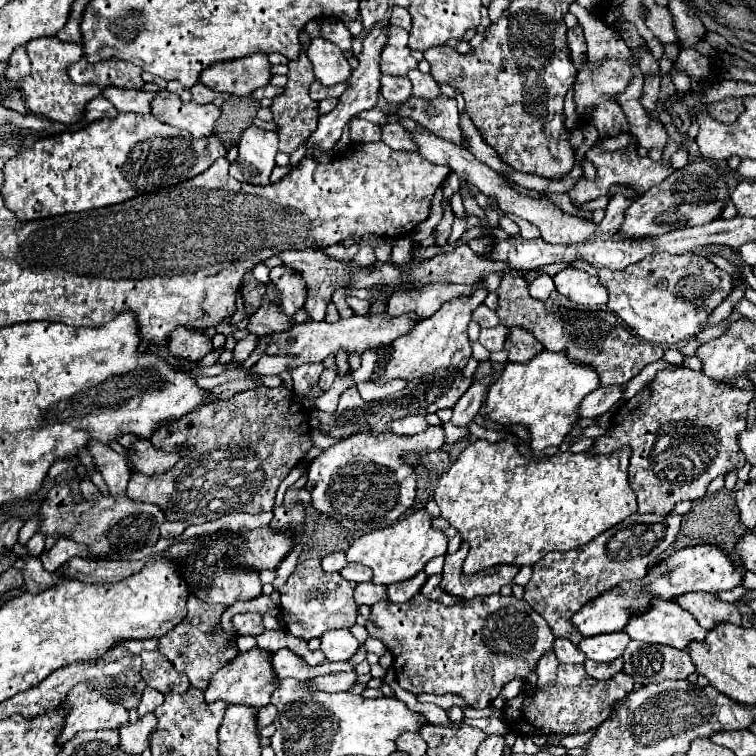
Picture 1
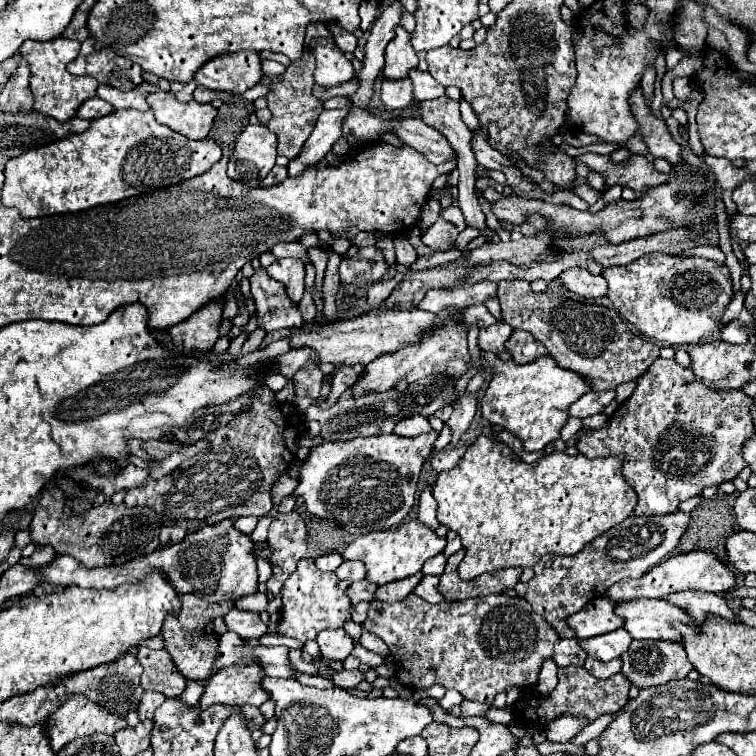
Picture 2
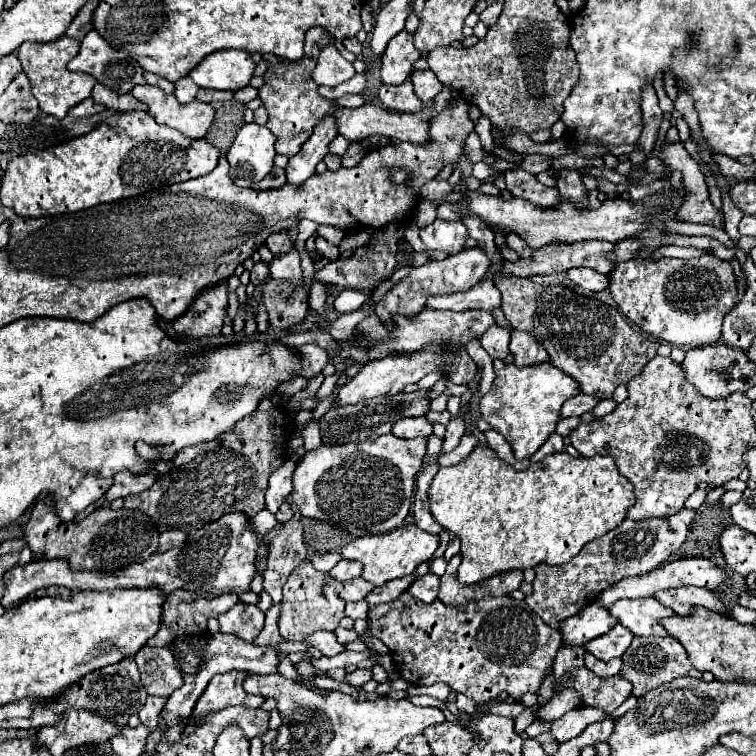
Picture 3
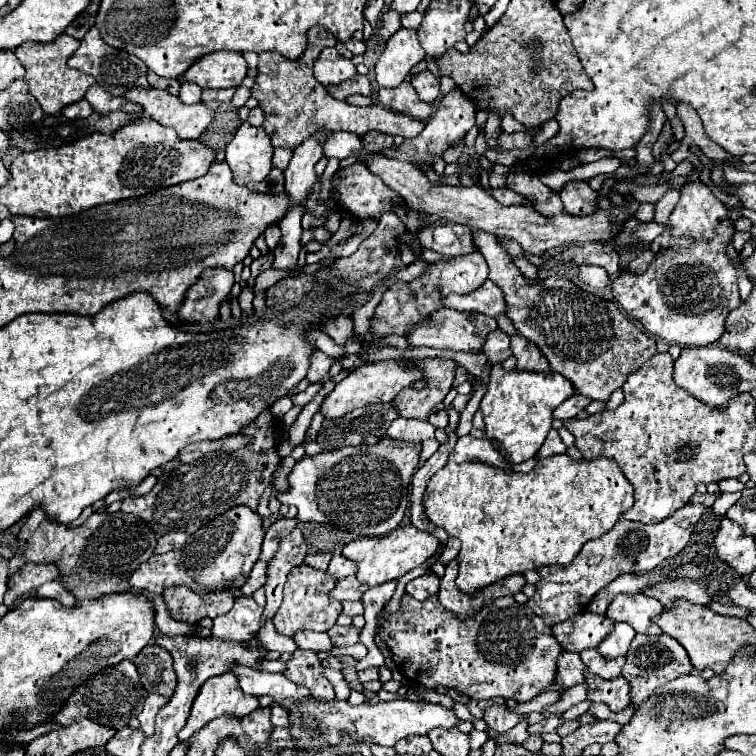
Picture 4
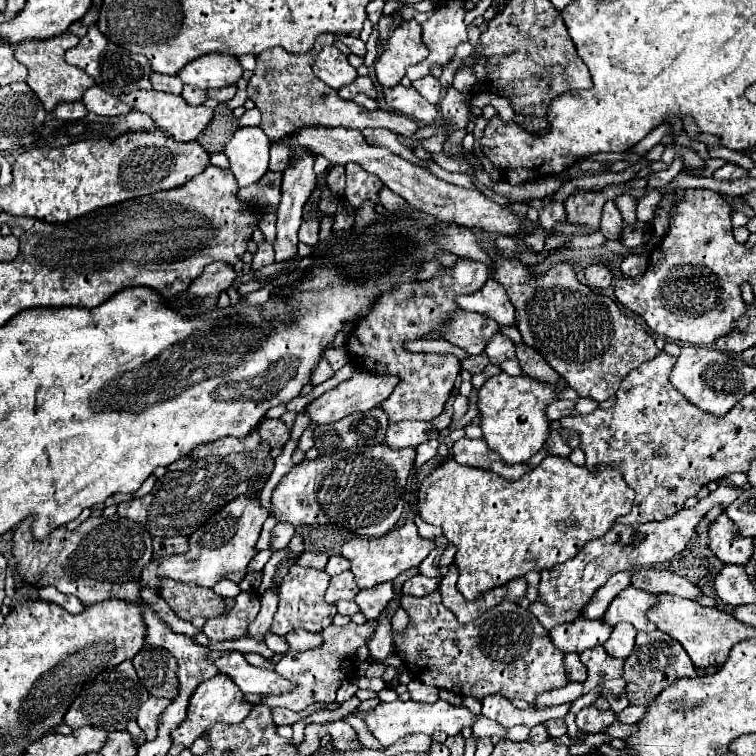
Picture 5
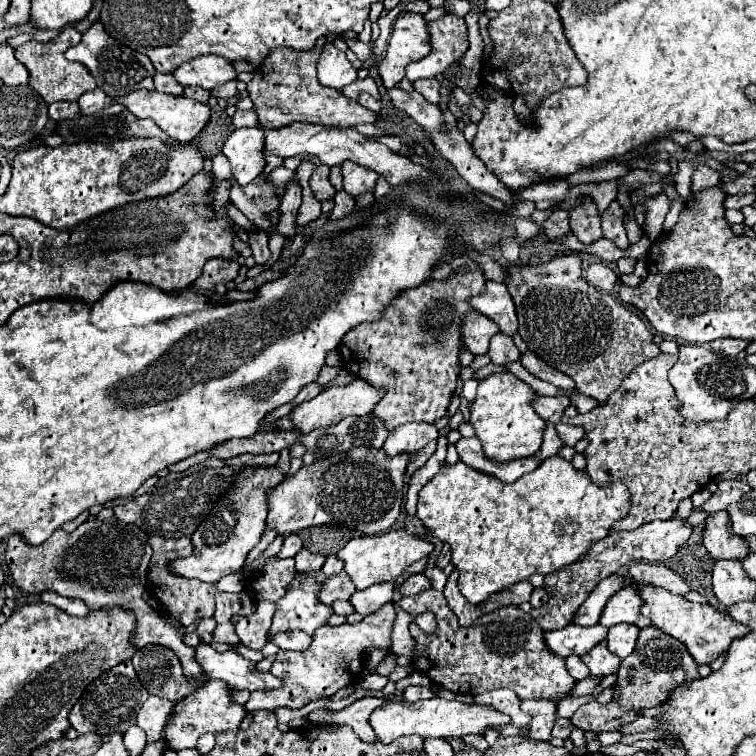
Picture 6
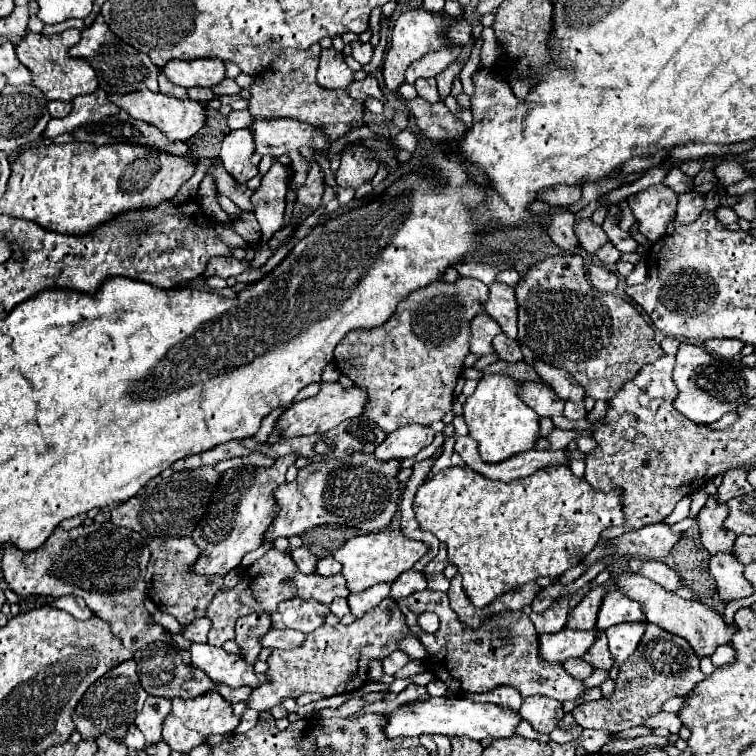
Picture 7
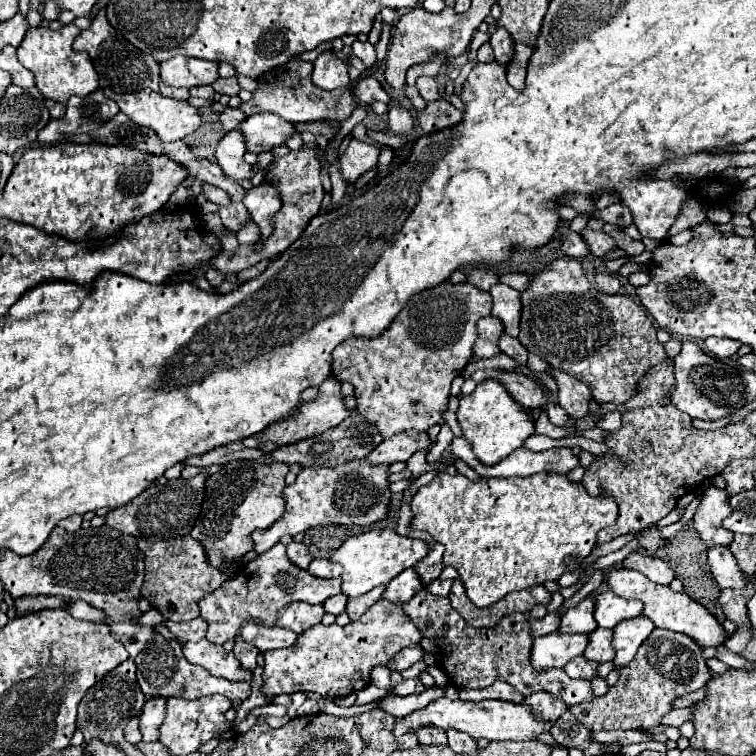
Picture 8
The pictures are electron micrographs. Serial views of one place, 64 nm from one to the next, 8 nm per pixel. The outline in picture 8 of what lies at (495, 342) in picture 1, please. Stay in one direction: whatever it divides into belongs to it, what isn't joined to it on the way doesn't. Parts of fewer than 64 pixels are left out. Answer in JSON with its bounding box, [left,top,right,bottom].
[498,336,528,364]

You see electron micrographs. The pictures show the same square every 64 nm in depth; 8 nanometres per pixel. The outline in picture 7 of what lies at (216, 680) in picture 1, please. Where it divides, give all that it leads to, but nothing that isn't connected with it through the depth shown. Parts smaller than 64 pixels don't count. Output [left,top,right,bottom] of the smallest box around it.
[162,690,240,754]

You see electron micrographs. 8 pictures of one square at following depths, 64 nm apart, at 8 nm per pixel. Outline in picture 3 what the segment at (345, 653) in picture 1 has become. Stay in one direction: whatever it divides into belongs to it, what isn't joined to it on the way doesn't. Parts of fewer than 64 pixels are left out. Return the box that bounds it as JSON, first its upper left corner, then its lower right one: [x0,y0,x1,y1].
[304,630,344,656]

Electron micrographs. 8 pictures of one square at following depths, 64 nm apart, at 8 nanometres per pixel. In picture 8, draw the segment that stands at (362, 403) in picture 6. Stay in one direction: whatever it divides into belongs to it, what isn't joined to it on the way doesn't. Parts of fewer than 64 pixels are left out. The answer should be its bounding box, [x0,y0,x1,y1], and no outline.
[256,378,350,448]

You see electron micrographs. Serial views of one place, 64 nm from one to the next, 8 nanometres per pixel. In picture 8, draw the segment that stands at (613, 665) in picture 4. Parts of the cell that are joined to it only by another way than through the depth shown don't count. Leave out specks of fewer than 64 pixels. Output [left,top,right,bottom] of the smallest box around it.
[584,628,614,662]

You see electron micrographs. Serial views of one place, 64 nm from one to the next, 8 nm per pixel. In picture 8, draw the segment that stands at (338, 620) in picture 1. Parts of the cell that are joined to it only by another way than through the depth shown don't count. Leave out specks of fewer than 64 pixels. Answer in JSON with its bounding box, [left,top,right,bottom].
[276,602,324,634]

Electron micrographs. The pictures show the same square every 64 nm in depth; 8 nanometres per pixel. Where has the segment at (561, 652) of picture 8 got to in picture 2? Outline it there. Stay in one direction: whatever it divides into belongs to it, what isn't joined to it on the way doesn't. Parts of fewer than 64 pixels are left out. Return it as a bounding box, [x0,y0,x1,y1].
[566,596,624,640]

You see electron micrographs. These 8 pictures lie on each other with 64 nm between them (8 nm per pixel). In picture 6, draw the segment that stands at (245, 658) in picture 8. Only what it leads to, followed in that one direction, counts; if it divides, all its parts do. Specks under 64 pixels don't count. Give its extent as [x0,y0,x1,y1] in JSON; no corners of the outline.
[236,602,276,650]

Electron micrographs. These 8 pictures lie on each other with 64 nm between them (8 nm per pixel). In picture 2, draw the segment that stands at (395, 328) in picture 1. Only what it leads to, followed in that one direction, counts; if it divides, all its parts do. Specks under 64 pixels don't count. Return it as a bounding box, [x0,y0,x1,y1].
[290,308,436,370]

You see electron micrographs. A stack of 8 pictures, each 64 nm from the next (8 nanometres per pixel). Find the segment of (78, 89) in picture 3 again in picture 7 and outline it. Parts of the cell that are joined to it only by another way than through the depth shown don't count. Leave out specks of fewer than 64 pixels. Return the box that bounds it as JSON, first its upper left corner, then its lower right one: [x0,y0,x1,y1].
[16,28,98,102]

